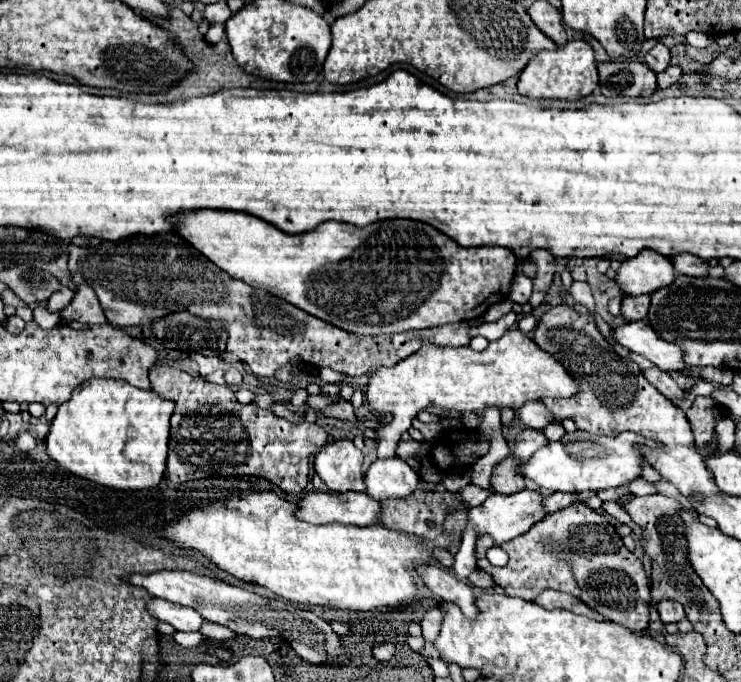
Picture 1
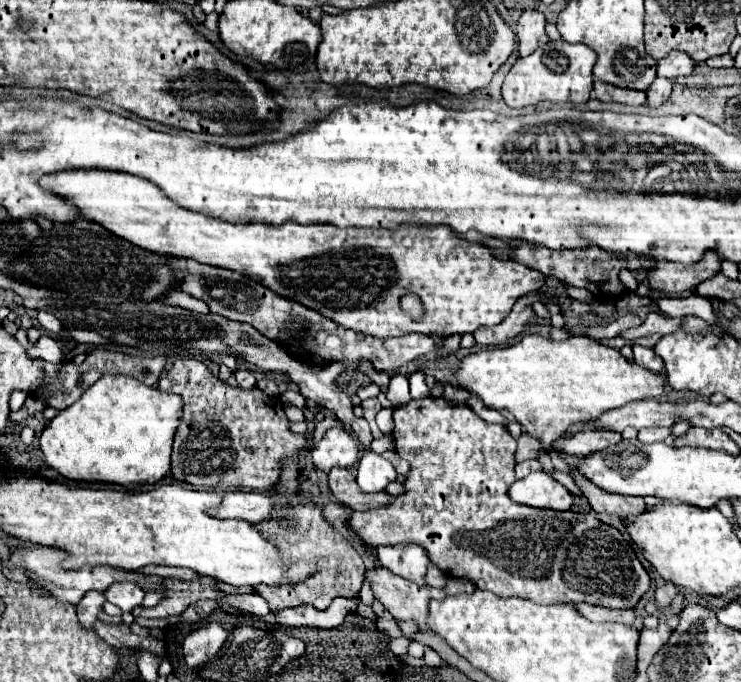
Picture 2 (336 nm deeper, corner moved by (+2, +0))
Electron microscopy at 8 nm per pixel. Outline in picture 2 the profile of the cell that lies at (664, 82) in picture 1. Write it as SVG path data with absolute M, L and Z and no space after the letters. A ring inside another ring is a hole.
M656 78L656 80L650 84L648 92L646 92L648 104L654 106L654 108L660 106L660 104L664 104L664 102L668 100L668 96L670 96L670 90L672 90L672 82L670 82L670 80L666 80L666 78Z

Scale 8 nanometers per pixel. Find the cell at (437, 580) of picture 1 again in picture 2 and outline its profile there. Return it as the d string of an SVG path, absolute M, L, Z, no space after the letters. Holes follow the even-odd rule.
M398 544L398 546L380 546L376 550L378 564L402 576L414 584L426 586L424 574L428 566L428 556L418 544Z

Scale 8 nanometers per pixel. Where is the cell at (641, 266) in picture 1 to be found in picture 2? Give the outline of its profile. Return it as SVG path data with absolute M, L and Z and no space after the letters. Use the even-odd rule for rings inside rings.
M708 252L700 262L688 266L680 262L656 262L656 268L648 270L650 288L662 296L676 296L686 290L696 290L698 284L720 272L720 262L722 256L716 252Z

